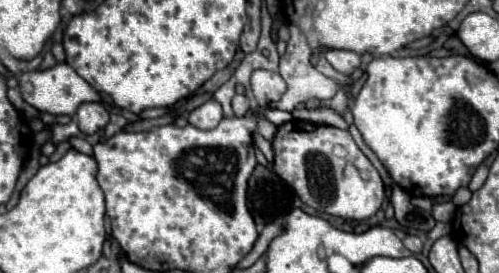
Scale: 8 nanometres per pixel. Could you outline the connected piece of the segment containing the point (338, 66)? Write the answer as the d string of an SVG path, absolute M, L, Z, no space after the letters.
M327 48L327 50L323 50L323 56L329 60L329 64L331 64L335 70L339 70L339 72L343 72L343 74L347 74L347 76L361 66L359 54L355 54L355 52L329 50L329 48Z

